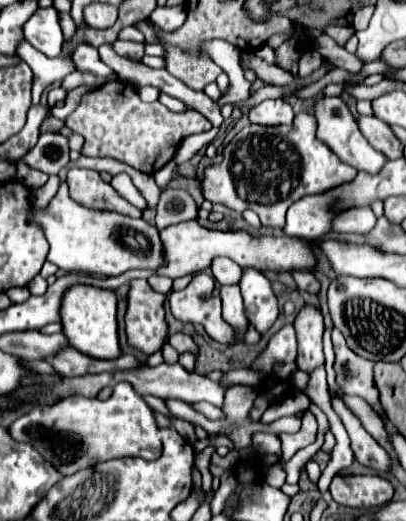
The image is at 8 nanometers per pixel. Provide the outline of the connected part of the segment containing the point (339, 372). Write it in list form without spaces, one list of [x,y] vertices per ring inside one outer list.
[[[334,329],[332,331],[332,345],[334,345],[334,371],[336,371],[336,385],[346,395],[362,397],[382,421],[386,421],[386,415],[378,403],[378,389],[374,387],[372,377],[372,361],[362,359],[352,349],[348,349],[344,335]]]

